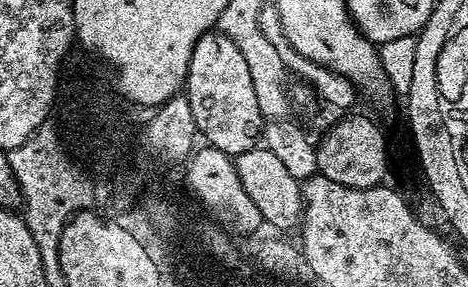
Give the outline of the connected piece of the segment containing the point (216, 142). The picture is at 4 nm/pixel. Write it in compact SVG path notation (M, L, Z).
M210 31L198 39L191 55L189 73L185 76L183 93L191 103L198 134L206 137L212 148L230 155L258 148L263 133L259 99L251 81L251 70L239 47L235 47L227 35Z

